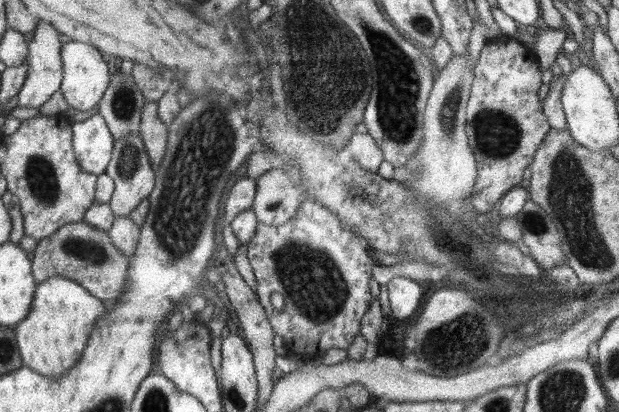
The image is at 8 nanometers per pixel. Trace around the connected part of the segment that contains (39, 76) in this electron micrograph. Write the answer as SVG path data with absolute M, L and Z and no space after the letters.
M39 20L38 25L34 28L34 37L28 42L28 60L29 68L27 70L28 78L21 90L18 91L17 106L25 108L40 108L45 104L52 94L62 86L63 68L60 56L62 42L60 41L60 33L45 20Z

